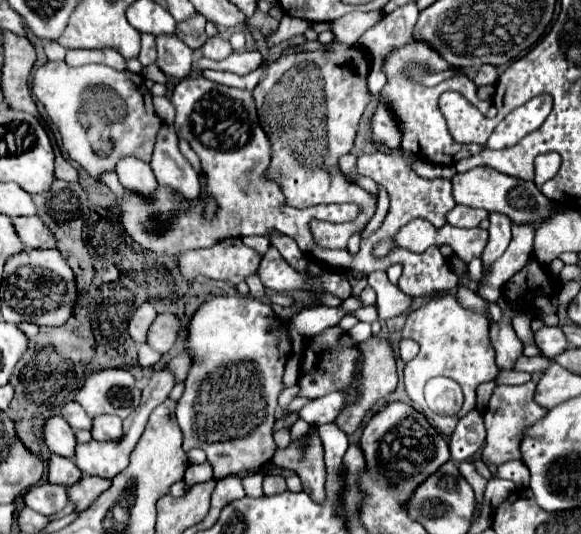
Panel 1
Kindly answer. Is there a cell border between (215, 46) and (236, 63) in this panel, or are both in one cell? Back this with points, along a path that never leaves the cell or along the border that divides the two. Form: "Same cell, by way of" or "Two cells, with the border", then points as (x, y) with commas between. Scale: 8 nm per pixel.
Two cells, with the border (199, 55), (214, 61), (221, 61), (222, 59), (229, 57), (234, 52)

